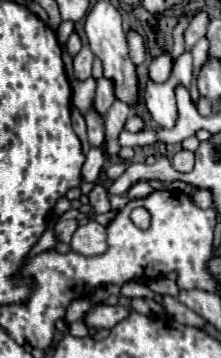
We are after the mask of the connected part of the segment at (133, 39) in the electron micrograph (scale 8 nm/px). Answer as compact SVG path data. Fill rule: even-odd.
M131 29L127 33L127 43L129 43L129 57L133 61L133 65L141 65L145 59L147 59L147 47L145 47L145 39L135 31Z

